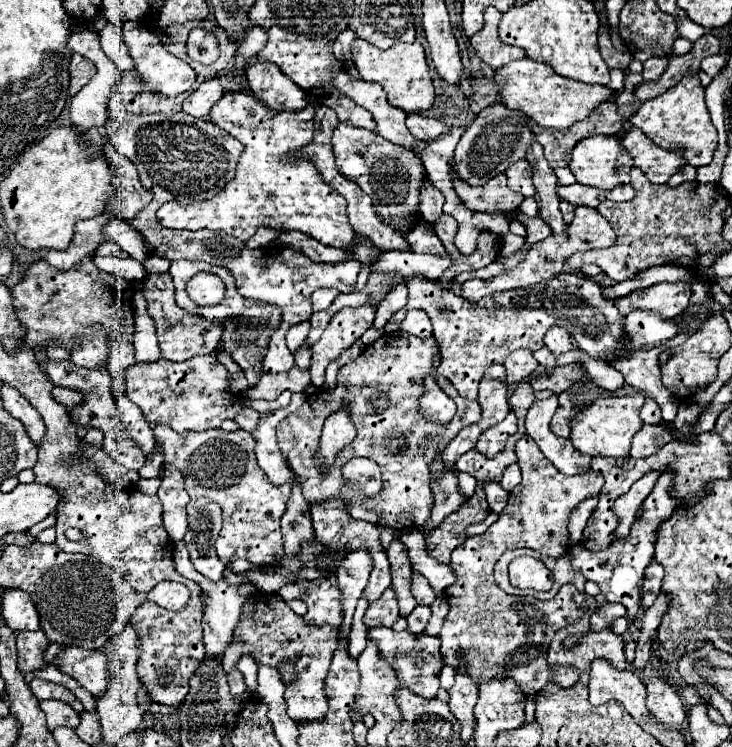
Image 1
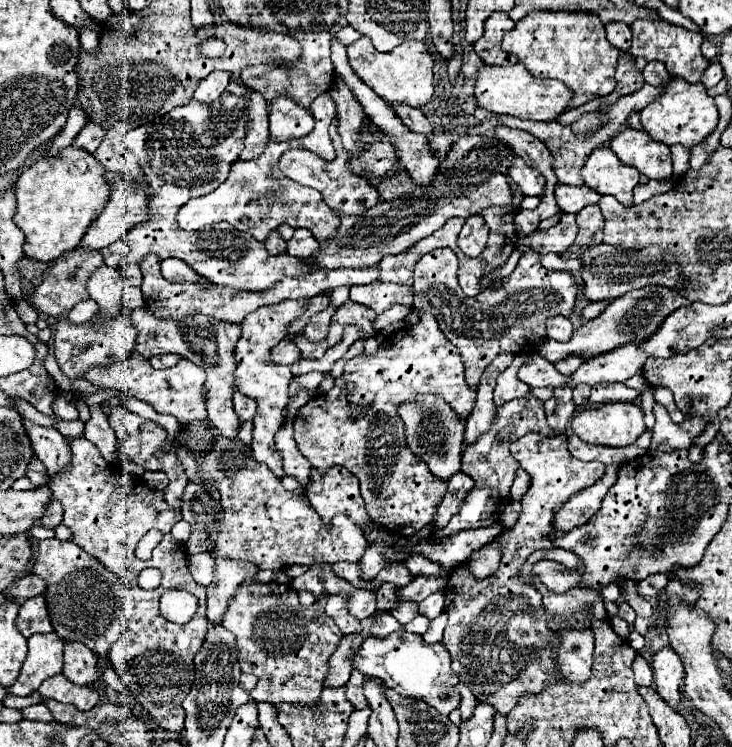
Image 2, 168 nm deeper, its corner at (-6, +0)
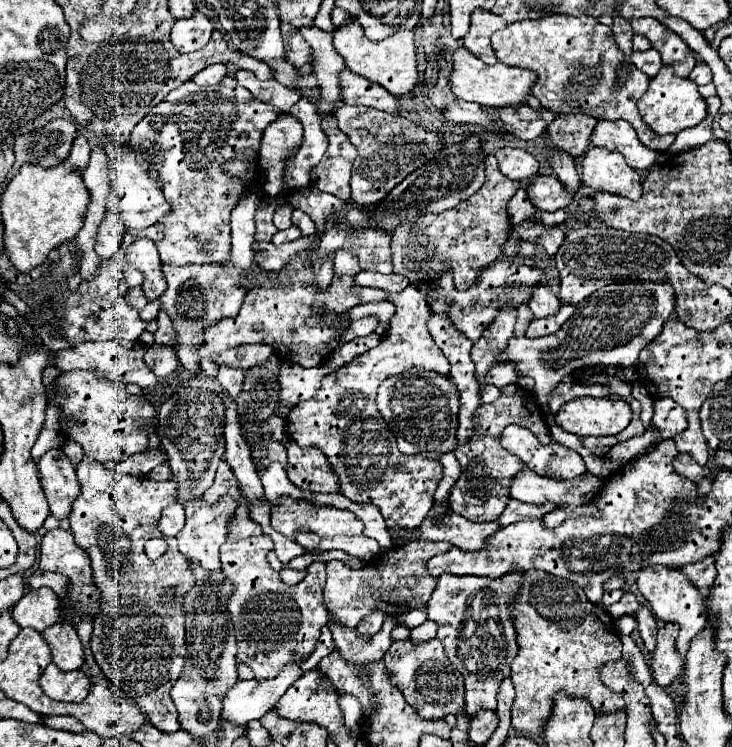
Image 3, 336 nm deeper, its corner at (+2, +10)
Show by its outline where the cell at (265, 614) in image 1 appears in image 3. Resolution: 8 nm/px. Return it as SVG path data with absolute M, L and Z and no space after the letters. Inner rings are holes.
M255 537L243 541L225 541L221 545L221 563L227 579L233 581L233 597L229 597L229 615L237 637L237 663L253 669L257 681L277 677L289 663L305 661L313 653L321 627L329 621L329 611L323 605L325 563L313 561L301 583L289 587L279 579L265 559L273 541Z

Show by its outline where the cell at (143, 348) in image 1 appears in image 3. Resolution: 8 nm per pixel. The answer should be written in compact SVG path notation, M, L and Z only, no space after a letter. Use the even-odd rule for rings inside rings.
M151 345L146 349L144 361L153 373L157 373L159 379L167 379L179 367L175 351L165 345Z

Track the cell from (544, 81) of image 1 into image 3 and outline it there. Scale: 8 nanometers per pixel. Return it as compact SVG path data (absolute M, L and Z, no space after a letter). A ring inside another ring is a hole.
M459 47L453 53L453 73L451 73L451 89L461 101L473 101L479 103L481 107L487 109L499 109L507 105L521 105L527 103L531 97L533 85L537 83L537 75L529 69L521 67L509 67L505 63L495 63L495 65L485 65L481 63L469 49Z

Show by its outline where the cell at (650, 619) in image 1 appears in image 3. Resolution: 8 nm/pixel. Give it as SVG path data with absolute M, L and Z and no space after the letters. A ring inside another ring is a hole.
M705 557L697 563L691 565L683 565L681 573L685 573L689 577L689 581L697 587L697 589L709 589L715 581L715 559L713 557Z

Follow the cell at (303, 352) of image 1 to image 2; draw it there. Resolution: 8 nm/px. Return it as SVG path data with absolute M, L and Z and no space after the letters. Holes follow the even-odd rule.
M329 305L329 309L323 309L319 315L307 319L307 325L305 325L307 339L317 341L317 339L323 339L323 335L327 335L327 331L329 331L329 319L335 313L335 309L337 309L335 305Z

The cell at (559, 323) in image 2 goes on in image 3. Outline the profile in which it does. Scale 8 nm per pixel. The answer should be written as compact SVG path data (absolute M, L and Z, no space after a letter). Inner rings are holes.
M539 287L539 291L535 291L533 299L529 301L529 309L533 311L535 317L553 317L561 309L561 301L547 287Z

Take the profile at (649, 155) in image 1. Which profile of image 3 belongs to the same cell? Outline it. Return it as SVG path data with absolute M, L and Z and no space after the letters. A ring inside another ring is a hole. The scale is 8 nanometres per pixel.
M599 121L591 141L595 147L619 151L633 169L649 169L657 161L657 151L641 145L637 133L627 121Z

